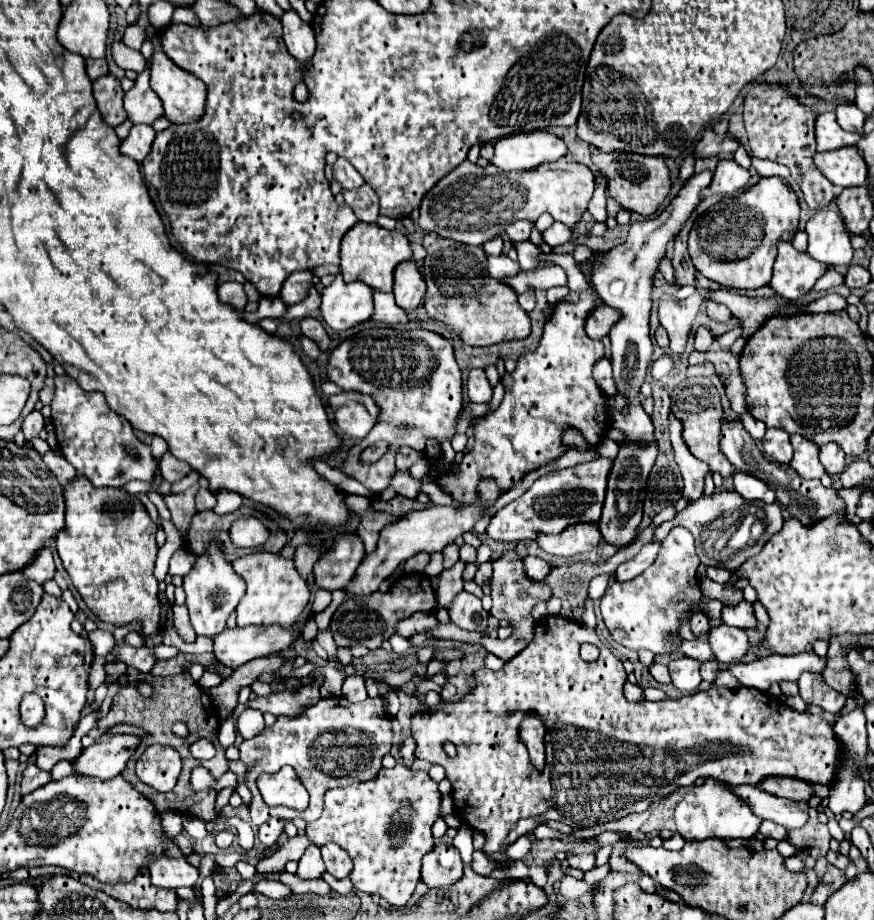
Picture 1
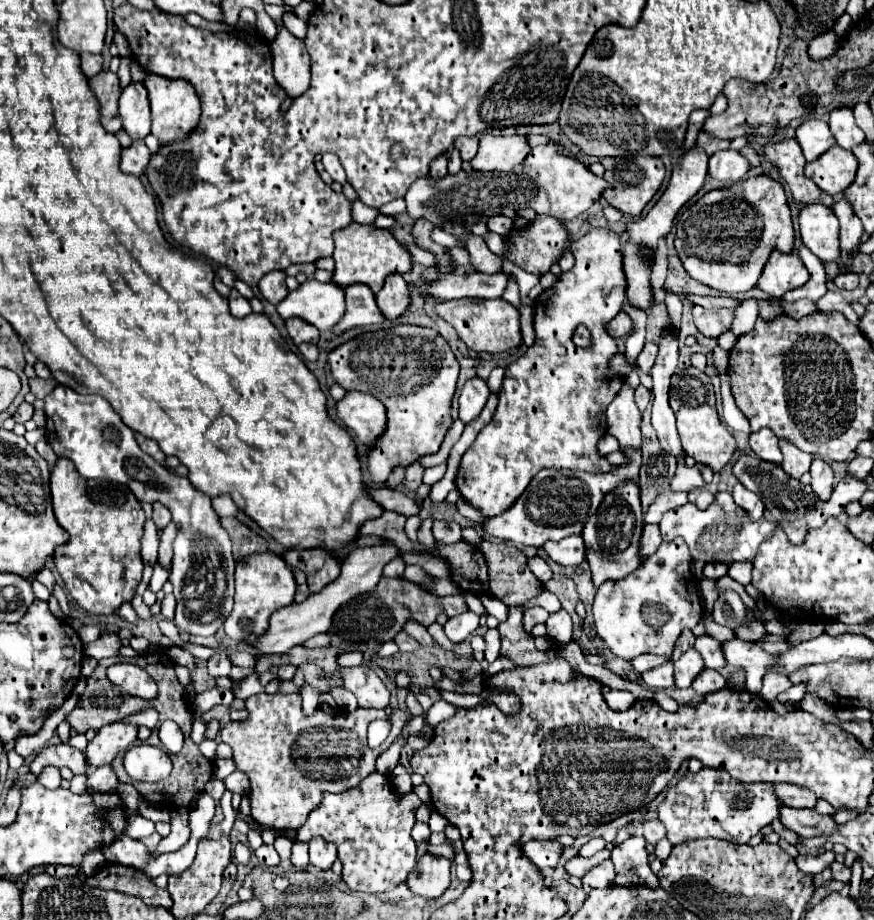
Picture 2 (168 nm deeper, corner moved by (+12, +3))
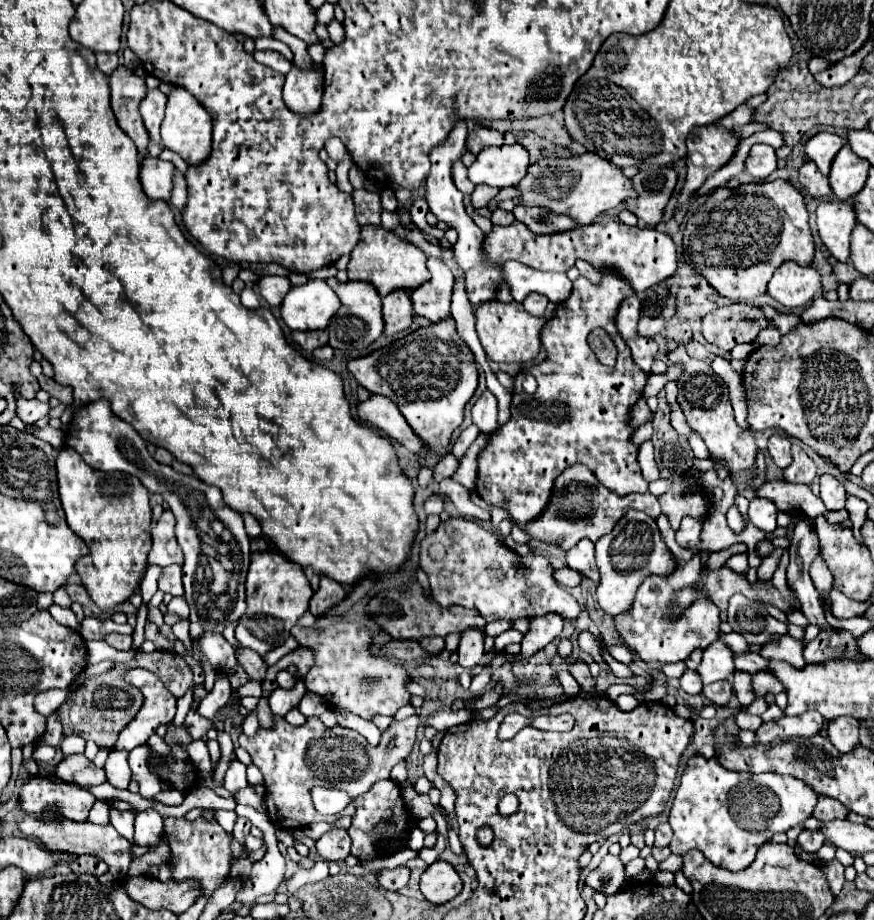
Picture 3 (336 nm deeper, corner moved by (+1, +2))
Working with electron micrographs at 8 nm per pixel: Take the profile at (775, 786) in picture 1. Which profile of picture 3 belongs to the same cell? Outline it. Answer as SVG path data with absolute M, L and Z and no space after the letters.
M818 797L818 805L814 809L814 817L820 821L834 821L834 819L846 819L848 809L836 801L836 799L828 799L828 797Z

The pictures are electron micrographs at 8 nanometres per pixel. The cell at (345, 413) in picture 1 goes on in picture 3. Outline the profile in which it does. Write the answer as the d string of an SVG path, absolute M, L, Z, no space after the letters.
M372 395L368 401L358 405L358 417L360 421L384 431L390 439L402 443L412 453L420 453L426 447L426 443L420 437L416 437L414 431L408 427L396 403L392 403L388 397Z

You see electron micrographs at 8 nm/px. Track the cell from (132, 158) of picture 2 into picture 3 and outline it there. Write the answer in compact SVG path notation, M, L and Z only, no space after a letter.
M144 159L140 169L140 181L144 193L156 201L170 201L170 193L174 187L174 171L176 167L170 161L162 159Z

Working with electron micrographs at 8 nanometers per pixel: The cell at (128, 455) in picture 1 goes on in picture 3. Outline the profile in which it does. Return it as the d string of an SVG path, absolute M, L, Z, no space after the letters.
M100 399L98 403L92 403L92 405L86 405L74 413L74 417L70 421L70 429L68 429L66 439L64 439L64 445L76 449L84 457L84 461L96 471L122 471L122 473L130 473L130 475L138 477L150 493L160 493L164 497L164 501L170 505L170 511L176 517L178 545L182 547L184 557L186 557L184 565L182 565L184 591L186 591L184 599L190 605L190 621L192 623L200 623L204 627L204 631L222 633L228 623L234 623L244 615L244 611L246 611L244 581L246 581L246 567L248 567L248 557L250 557L250 537L244 531L242 515L232 511L222 501L220 489L202 483L194 475L186 477L186 475L176 473L168 465L156 463L150 457L144 439L140 435L136 435L134 427L130 427L128 423L124 423L122 419L116 419L112 415L110 403L106 399Z

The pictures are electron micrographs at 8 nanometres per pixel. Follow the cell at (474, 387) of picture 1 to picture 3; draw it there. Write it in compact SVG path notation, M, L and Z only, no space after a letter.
M486 391L472 407L472 419L474 419L474 425L480 427L482 433L494 433L496 427L498 427L498 421L496 421L496 415L498 415L498 403L496 403L496 397L490 395L490 391Z

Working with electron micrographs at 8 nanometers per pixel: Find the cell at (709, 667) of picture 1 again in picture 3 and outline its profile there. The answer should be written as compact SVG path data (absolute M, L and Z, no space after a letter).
M716 681L716 683L704 685L702 695L714 705L728 705L728 701L732 697L732 685L728 681Z

